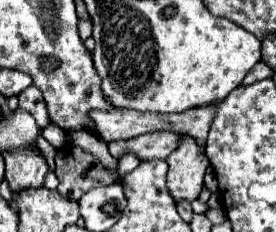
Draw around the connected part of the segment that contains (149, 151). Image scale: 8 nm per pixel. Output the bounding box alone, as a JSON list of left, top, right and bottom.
[108,130,184,160]

